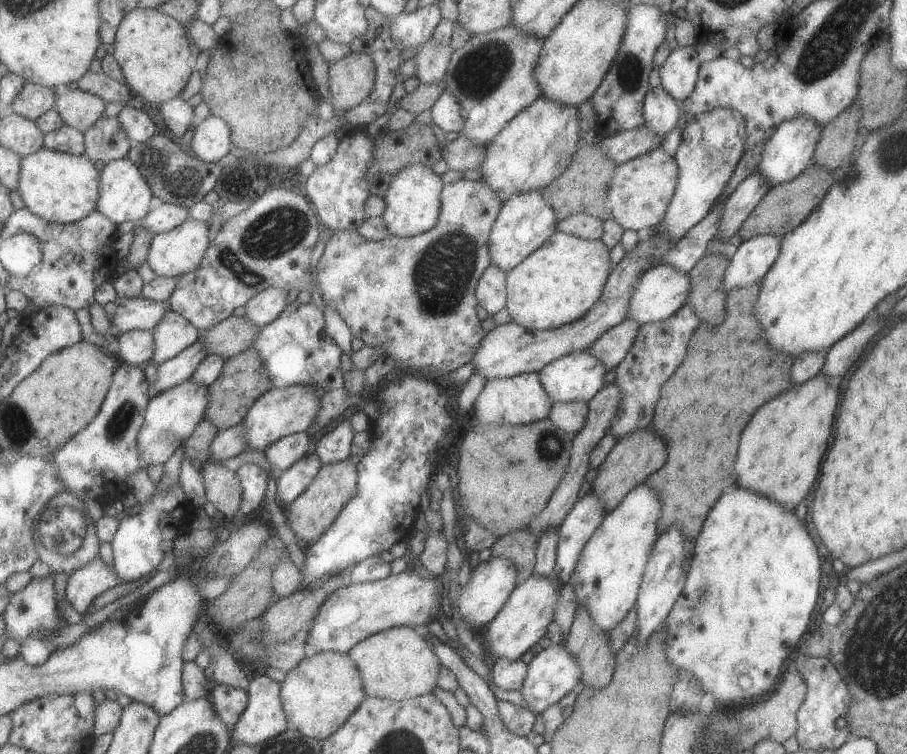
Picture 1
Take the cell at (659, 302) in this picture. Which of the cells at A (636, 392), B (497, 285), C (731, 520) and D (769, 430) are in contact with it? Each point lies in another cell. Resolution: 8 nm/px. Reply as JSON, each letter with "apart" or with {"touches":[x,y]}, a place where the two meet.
{"A":{"touches":[664,317]},"B":"apart","C":"apart","D":"apart"}

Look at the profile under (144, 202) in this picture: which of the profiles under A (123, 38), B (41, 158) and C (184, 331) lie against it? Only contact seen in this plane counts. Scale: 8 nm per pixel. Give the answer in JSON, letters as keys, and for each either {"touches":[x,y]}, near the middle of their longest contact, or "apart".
{"A":"apart","B":{"touches":[99,189]},"C":"apart"}

